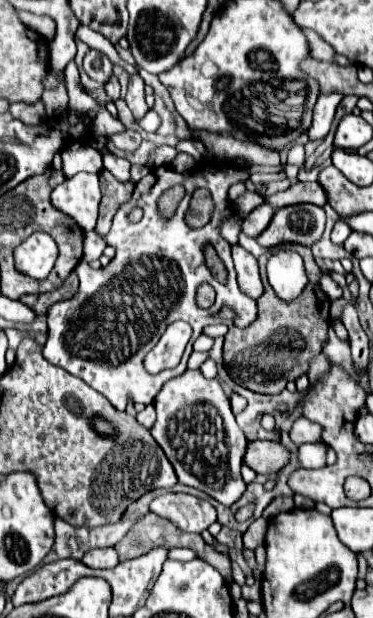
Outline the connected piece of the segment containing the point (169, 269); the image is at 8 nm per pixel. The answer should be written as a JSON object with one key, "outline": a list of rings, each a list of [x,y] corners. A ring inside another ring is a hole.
{"outline":[[[217,159],[201,161],[189,175],[177,173],[169,165],[161,165],[153,169],[151,175],[141,179],[135,185],[137,189],[133,199],[119,207],[111,231],[103,235],[107,245],[115,247],[115,257],[111,259],[111,263],[107,267],[101,267],[99,271],[77,265],[75,271],[81,279],[77,295],[73,299],[59,301],[47,309],[49,337],[43,347],[43,357],[49,363],[59,365],[71,375],[83,379],[95,391],[105,395],[113,407],[125,411],[129,403],[151,403],[165,381],[181,375],[187,369],[193,341],[203,333],[207,325],[217,323],[215,313],[219,313],[221,307],[231,307],[235,311],[235,319],[225,321],[225,325],[251,325],[257,319],[257,303],[241,293],[235,279],[231,245],[221,237],[219,231],[221,221],[229,219],[235,213],[233,203],[227,195],[229,187],[247,179],[249,173],[245,171],[245,167],[223,163]],[[175,185],[181,185],[185,189],[185,197],[179,201],[173,217],[163,217],[157,209],[157,201],[165,191]],[[199,187],[207,187],[211,191],[215,213],[205,227],[193,229],[185,223],[185,213],[189,209],[193,191]],[[133,207],[139,207],[143,211],[143,219],[139,223],[129,223],[127,219]],[[205,243],[211,243],[217,249],[217,255],[227,269],[225,285],[219,283],[205,265]],[[203,283],[209,283],[217,291],[217,301],[209,309],[199,309],[195,301],[195,293]],[[179,319],[185,319],[193,327],[191,343],[187,345],[179,367],[157,375],[147,373],[143,365],[145,355],[155,347],[167,325]]]}

